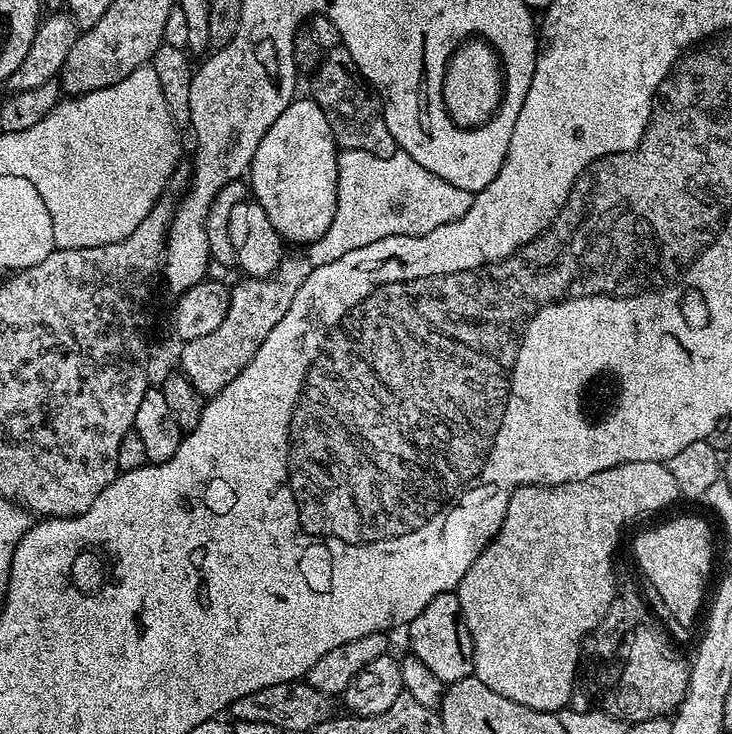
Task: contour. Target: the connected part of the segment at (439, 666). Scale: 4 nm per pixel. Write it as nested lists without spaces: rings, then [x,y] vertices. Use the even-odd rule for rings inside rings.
[[[443,592],[418,614],[418,618],[411,620],[406,626],[408,632],[408,644],[411,655],[418,658],[437,677],[447,686],[458,682],[462,678],[473,675],[472,655],[474,646],[466,643],[466,632],[462,627],[460,619],[460,603],[455,592]]]

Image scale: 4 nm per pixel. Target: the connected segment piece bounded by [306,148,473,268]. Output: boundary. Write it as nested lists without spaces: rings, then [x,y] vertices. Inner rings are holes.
[[[345,148],[337,155],[336,161],[338,202],[334,210],[334,222],[330,222],[330,230],[326,230],[322,238],[306,248],[306,255],[313,268],[326,266],[326,262],[334,262],[342,258],[342,254],[350,254],[350,250],[358,250],[358,246],[370,246],[370,242],[378,242],[382,238],[430,234],[430,230],[438,230],[438,226],[446,226],[446,222],[458,222],[458,218],[462,218],[462,214],[466,214],[472,205],[473,193],[458,190],[458,186],[450,186],[446,178],[430,174],[426,166],[418,166],[410,154],[399,150],[390,158],[378,158],[374,154],[366,154],[366,150]]]

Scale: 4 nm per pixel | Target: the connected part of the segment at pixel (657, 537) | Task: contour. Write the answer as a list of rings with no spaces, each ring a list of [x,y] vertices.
[[[680,516],[677,520],[668,520],[657,528],[648,528],[632,544],[632,556],[640,567],[642,575],[648,579],[650,587],[656,591],[660,604],[680,624],[692,624],[696,615],[706,604],[704,591],[708,588],[708,579],[712,576],[712,528],[700,516]]]

